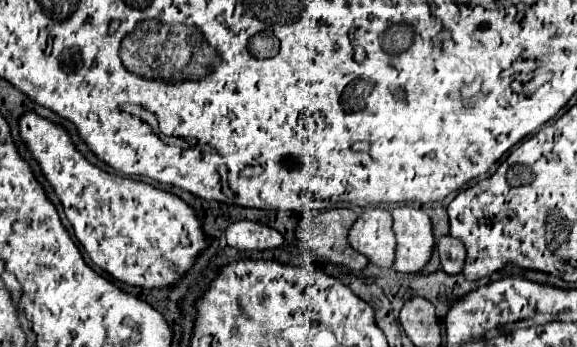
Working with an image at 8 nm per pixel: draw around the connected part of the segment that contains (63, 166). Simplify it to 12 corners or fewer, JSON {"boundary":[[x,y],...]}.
{"boundary":[[27,110],[19,136],[113,278],[173,286],[207,248],[175,194],[93,166]]}

